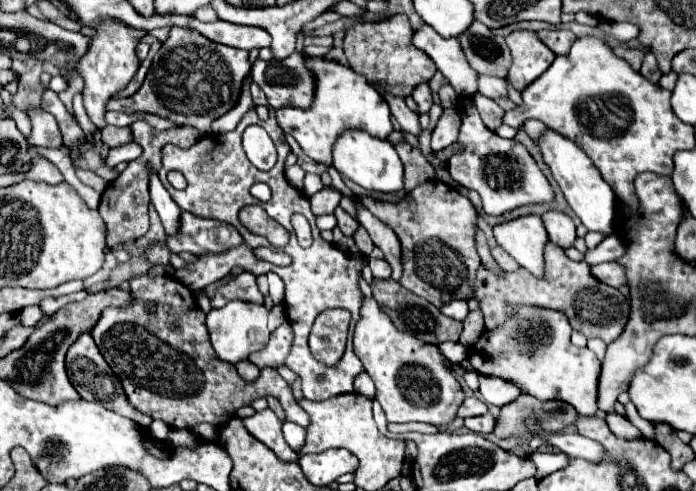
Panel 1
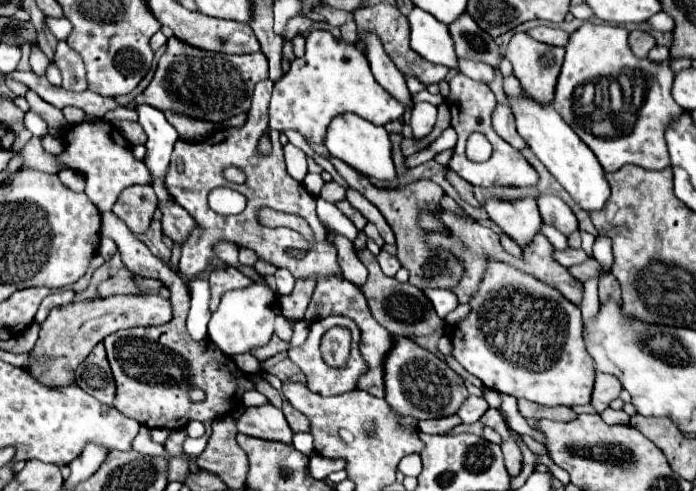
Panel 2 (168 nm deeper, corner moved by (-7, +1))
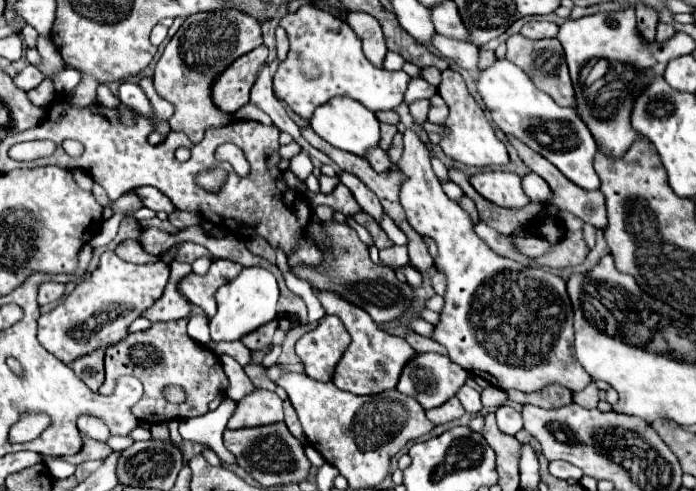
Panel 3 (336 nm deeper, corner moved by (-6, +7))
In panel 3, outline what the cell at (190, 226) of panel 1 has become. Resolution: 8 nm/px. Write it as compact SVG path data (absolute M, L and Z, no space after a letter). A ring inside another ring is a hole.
M136 187L134 193L142 199L142 205L152 211L166 211L166 213L174 211L174 205L170 203L170 199L162 195L156 187Z

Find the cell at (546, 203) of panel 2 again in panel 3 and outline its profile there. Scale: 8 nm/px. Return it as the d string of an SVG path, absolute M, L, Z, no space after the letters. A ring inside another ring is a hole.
M526 173L522 177L522 189L528 195L528 199L534 203L548 203L548 199L550 199L548 183L536 173Z

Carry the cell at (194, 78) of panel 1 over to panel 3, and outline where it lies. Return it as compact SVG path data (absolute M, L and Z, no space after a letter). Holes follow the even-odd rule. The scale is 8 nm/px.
M260 45L248 55L236 59L214 83L212 97L218 109L226 113L236 113L248 103L250 87L254 85L260 69L266 65L268 47Z

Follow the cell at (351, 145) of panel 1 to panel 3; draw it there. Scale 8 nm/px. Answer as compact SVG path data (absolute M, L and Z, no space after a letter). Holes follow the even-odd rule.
M334 97L328 103L320 105L314 111L314 115L310 119L310 125L330 145L334 145L342 151L360 155L360 157L364 157L366 149L376 147L378 141L380 141L380 123L378 123L376 115L370 109L366 109L362 103L358 103L350 97Z

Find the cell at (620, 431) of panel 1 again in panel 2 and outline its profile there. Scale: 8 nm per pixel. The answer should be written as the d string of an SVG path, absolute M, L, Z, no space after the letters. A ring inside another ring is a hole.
M605 409L601 413L601 419L605 423L611 423L611 425L625 425L625 423L629 423L629 415L625 411L615 411L615 409Z

